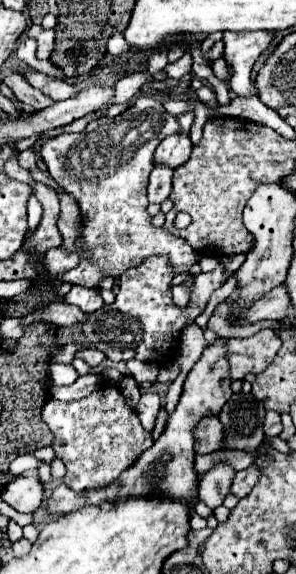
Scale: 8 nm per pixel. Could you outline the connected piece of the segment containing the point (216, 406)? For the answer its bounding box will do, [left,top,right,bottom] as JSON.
[47,336,233,514]

